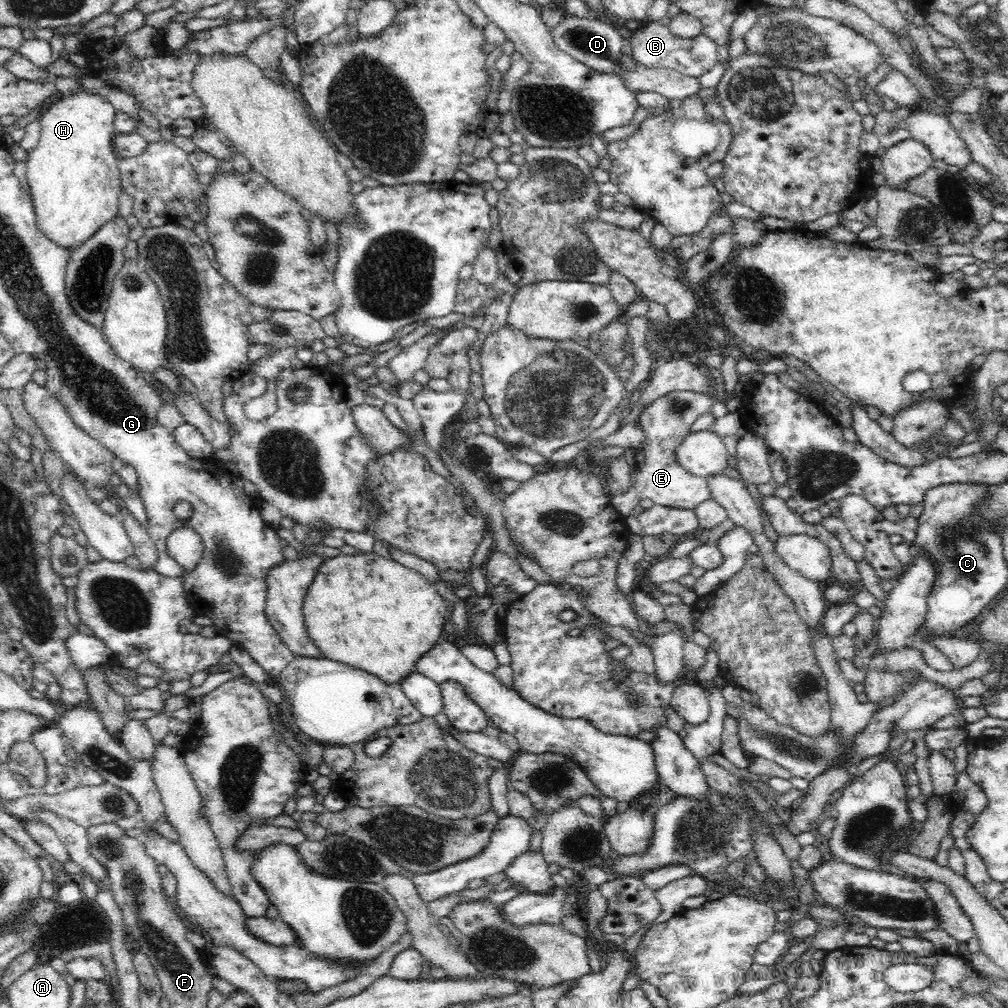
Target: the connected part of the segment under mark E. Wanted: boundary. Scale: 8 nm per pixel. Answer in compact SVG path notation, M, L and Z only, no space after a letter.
M673 390L643 408L637 421L646 435L641 446L645 460L633 474L628 491L611 498L612 507L621 516L628 517L644 498L652 500L655 505L684 510L695 510L701 502L710 499L710 487L706 479L694 476L684 469L676 461L676 450L682 444L682 440L691 433L690 426L696 418L706 414L718 401L720 399L712 393Z

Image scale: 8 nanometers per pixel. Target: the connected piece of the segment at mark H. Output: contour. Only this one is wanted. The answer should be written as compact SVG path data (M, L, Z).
M82 90L78 94L61 95L58 101L46 107L46 112L39 118L41 134L35 148L28 153L25 175L30 186L31 204L38 220L38 230L54 245L74 251L118 214L118 195L122 187L120 158L113 149L116 113L106 98Z

